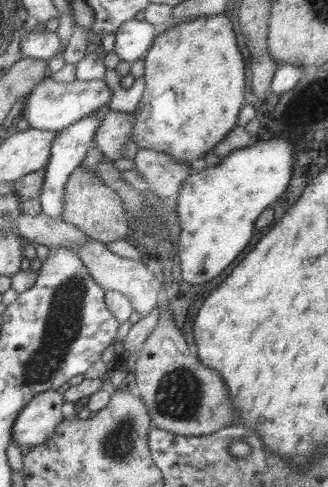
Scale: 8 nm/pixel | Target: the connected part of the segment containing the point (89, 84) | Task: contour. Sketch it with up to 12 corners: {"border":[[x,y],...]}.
{"border":[[50,75],[30,94],[31,128],[60,132],[109,108],[105,79]]}

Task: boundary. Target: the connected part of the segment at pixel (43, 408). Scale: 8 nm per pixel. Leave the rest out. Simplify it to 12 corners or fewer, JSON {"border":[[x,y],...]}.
{"border":[[64,390],[38,395],[18,417],[24,451],[46,443],[66,422]]}

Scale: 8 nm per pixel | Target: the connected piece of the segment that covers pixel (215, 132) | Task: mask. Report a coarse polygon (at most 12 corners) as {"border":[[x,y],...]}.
{"border":[[227,12],[145,54],[139,149],[199,167],[238,125],[244,56]]}

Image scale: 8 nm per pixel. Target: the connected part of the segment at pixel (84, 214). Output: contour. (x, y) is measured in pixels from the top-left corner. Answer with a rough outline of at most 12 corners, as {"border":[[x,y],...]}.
{"border":[[80,167],[69,181],[66,222],[107,244],[126,238],[118,192]]}

